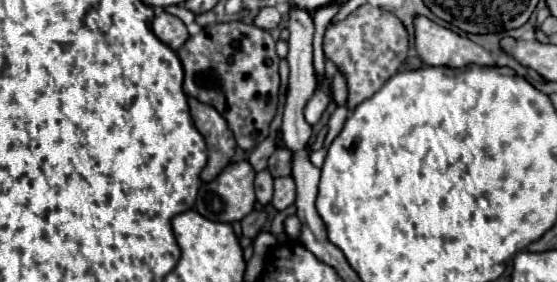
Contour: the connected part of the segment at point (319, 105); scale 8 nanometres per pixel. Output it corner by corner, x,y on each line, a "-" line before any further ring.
323,77
323,81
317,83
317,89
315,89
313,97
307,101
307,105
305,105
305,109
303,109
305,121
307,121
311,127
321,119
321,115
323,115
323,111
327,109
329,101
331,101
329,81
327,81
327,77

